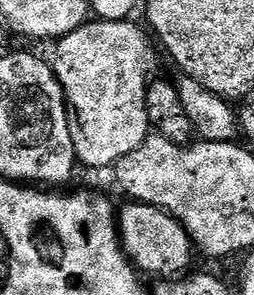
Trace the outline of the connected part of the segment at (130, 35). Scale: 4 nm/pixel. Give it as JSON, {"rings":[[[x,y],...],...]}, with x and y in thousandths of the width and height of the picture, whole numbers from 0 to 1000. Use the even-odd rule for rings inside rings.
{"rings":[[[350,68],[220,146],[201,220],[256,315],[280,475],[295,475],[303,546],[323,566],[457,566],[472,536],[531,515],[591,464],[571,315],[618,197],[587,159],[591,119],[559,102],[524,68]]]}

